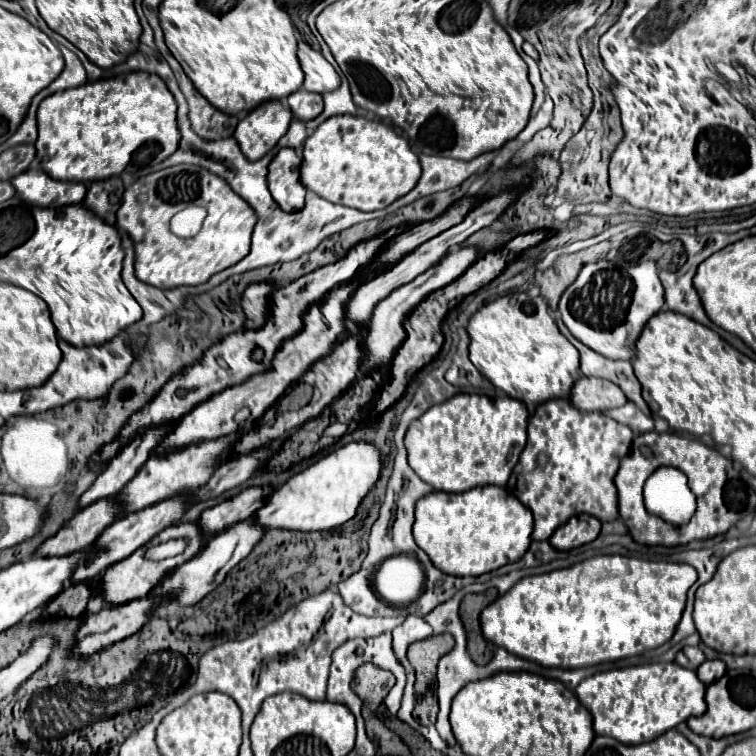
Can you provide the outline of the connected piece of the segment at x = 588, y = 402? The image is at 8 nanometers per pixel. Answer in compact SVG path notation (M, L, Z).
M582 376L570 394L570 402L576 408L582 408L586 412L604 412L608 408L618 408L626 404L624 392L612 384L610 380L602 378L586 378Z

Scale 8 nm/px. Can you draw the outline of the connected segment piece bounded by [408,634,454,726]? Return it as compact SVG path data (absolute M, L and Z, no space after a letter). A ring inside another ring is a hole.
M450 634L430 636L426 640L418 640L408 648L408 660L416 672L416 696L418 708L414 716L420 724L436 722L436 664L438 660L454 648L454 638Z

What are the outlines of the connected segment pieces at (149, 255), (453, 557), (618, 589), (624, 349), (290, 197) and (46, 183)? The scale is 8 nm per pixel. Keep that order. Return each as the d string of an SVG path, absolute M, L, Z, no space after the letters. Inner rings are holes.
M190 164L164 168L132 182L124 190L124 202L116 216L116 224L134 240L136 278L162 290L204 284L214 274L240 262L250 252L250 236L256 224L256 214L250 204L222 178ZM138 194L146 194L148 200L138 202ZM186 206L204 206L208 210L202 230L188 240L170 232L170 218Z
M480 486L480 488L472 488L468 492L462 492L462 494L444 494L444 492L432 492L428 494L426 498L422 498L418 504L416 504L416 522L414 522L414 540L416 544L430 556L432 564L436 568L440 568L442 572L450 572L452 576L480 576L480 574L486 574L486 572L492 572L492 570L498 570L500 566L508 564L508 562L516 562L524 556L524 552L528 550L530 546L530 536L532 536L532 528L534 528L534 518L530 516L530 508L526 508L516 496L512 496L510 492L506 492L504 488L500 486Z
M594 556L564 570L522 578L512 590L484 608L480 614L482 634L488 642L510 654L546 668L582 668L620 660L658 648L672 638L686 606L686 592L694 582L696 570L690 564L648 562L626 556Z
M608 260L586 264L576 282L560 298L560 314L568 330L588 348L612 360L630 360L634 356L634 342L638 340L644 324L664 306L664 288L656 272L656 262L642 262L630 268L618 268Z
M282 148L270 162L270 194L284 212L296 212L304 208L306 188L300 182L300 164L302 160L292 148Z
M28 168L26 172L12 178L16 194L26 204L36 204L40 208L62 208L66 204L80 204L86 196L84 184L62 184L40 168Z

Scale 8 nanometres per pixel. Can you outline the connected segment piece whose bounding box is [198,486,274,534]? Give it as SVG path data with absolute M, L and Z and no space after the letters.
M252 486L242 490L238 496L206 510L200 520L198 526L202 528L204 534L216 534L222 532L224 528L246 520L250 516L254 516L258 512L258 508L262 508L262 504L266 502L266 496L270 496L270 492L274 490L274 486Z

